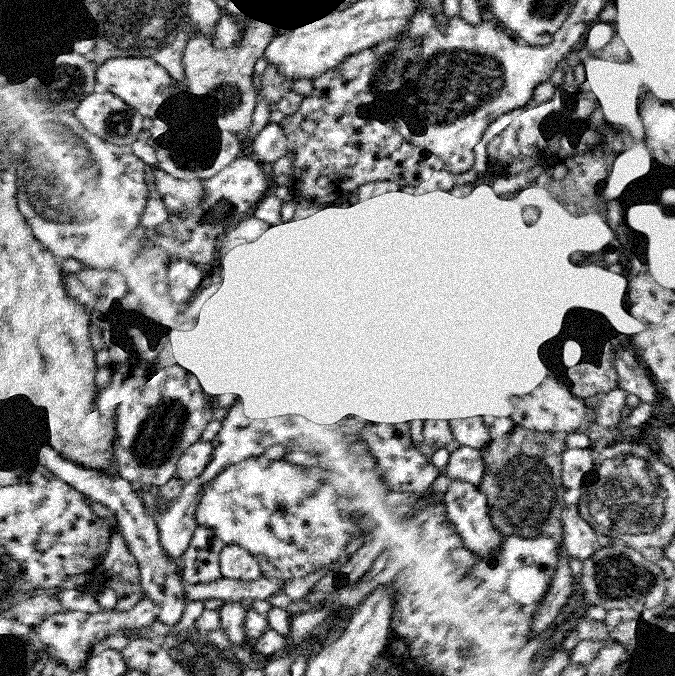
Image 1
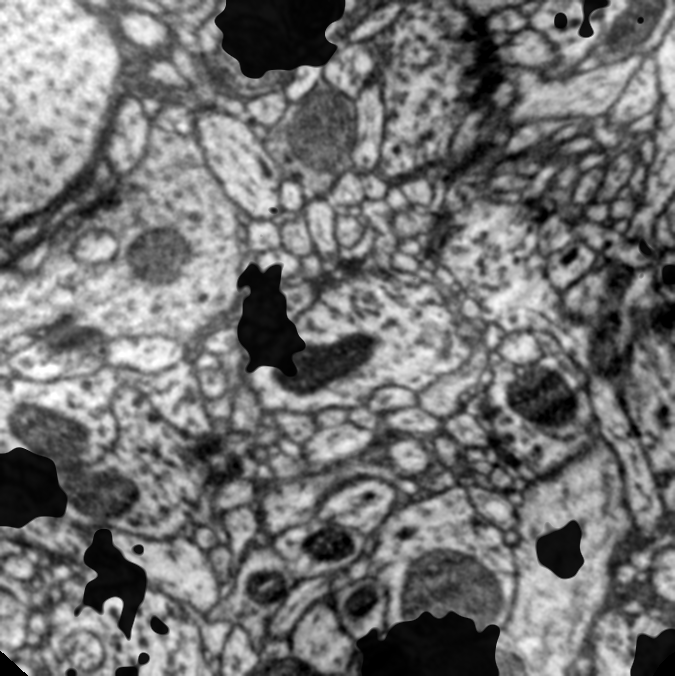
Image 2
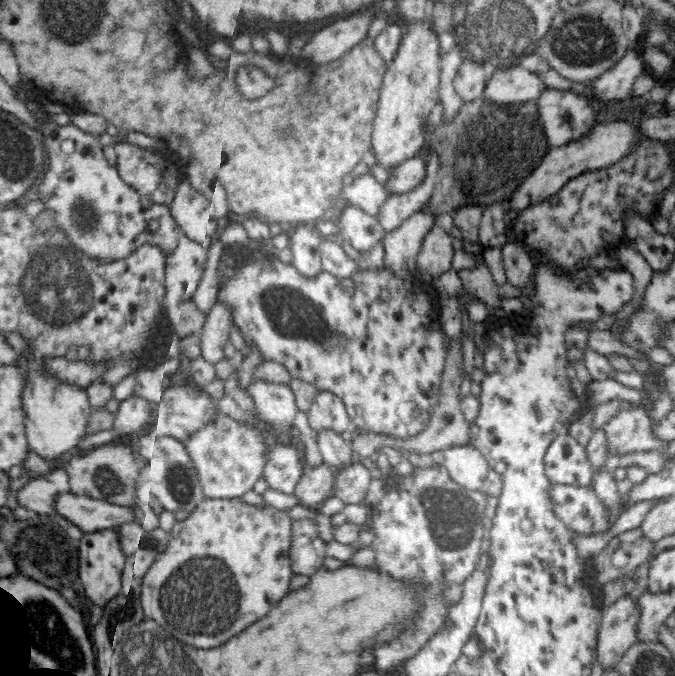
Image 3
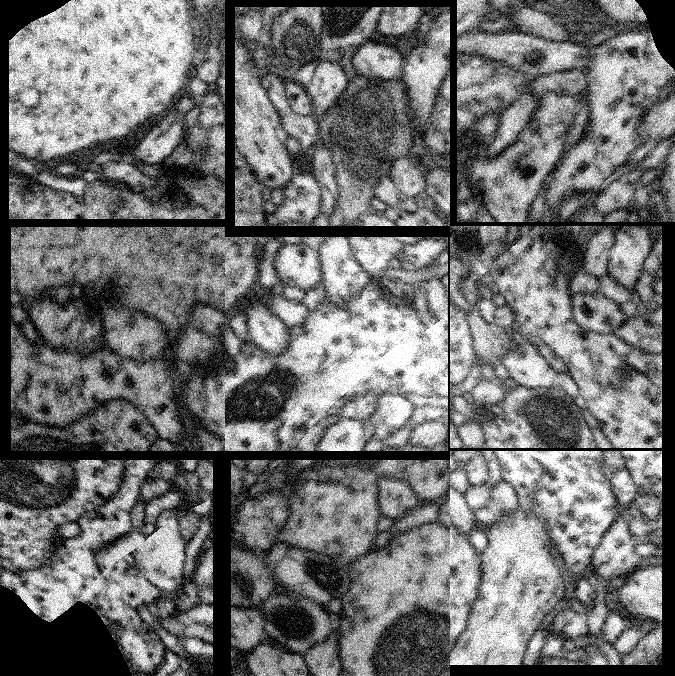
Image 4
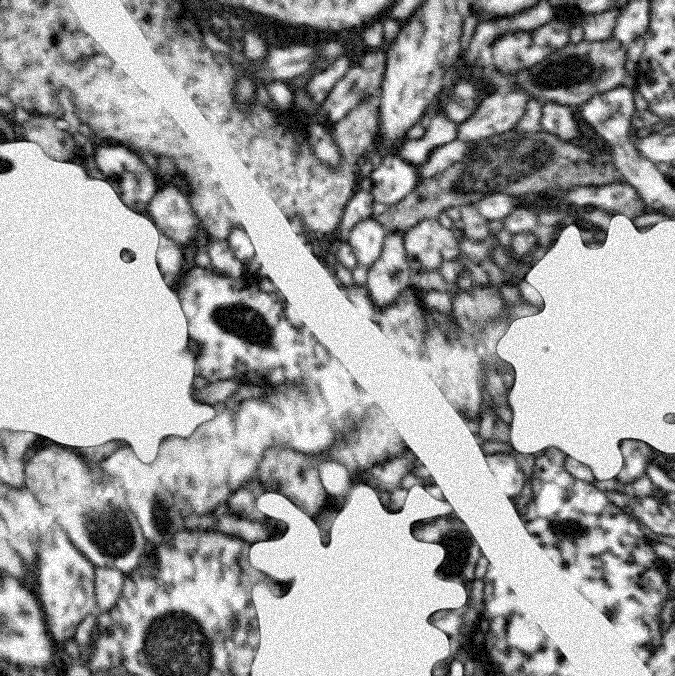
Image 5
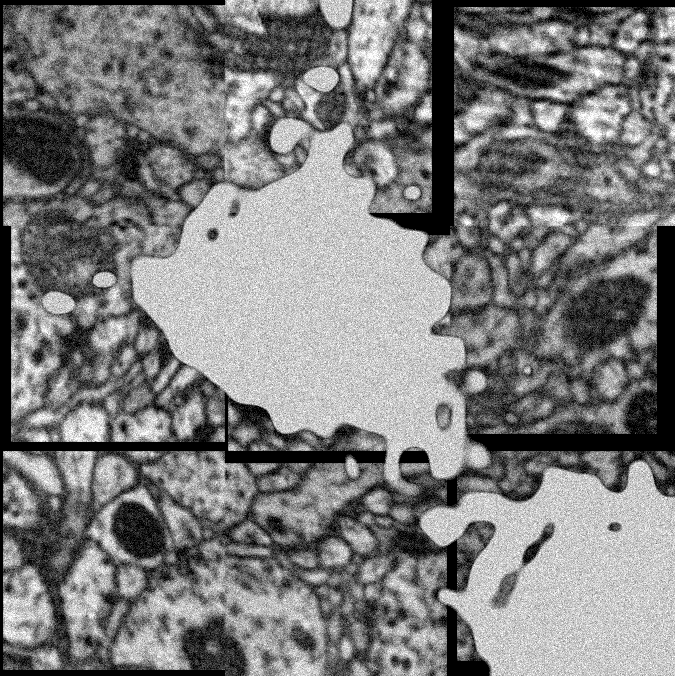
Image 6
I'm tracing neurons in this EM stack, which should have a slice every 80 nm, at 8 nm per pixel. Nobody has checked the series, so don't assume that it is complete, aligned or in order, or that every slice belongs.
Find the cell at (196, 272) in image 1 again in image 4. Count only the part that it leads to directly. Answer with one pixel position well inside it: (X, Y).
(396, 498)

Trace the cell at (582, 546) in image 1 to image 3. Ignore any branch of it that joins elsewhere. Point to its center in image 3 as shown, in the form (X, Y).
(511, 85)

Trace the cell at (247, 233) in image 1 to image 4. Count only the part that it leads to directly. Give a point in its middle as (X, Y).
(344, 439)

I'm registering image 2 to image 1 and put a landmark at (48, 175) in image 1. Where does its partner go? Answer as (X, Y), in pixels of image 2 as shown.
(466, 611)

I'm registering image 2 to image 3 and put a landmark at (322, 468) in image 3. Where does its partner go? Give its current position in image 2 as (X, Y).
(434, 439)

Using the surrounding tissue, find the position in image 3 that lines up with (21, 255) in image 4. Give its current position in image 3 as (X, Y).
(141, 102)

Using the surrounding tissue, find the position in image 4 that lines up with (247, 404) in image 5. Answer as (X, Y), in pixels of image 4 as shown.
(333, 433)

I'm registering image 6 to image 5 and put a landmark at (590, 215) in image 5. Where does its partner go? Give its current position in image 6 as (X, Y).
(582, 224)

